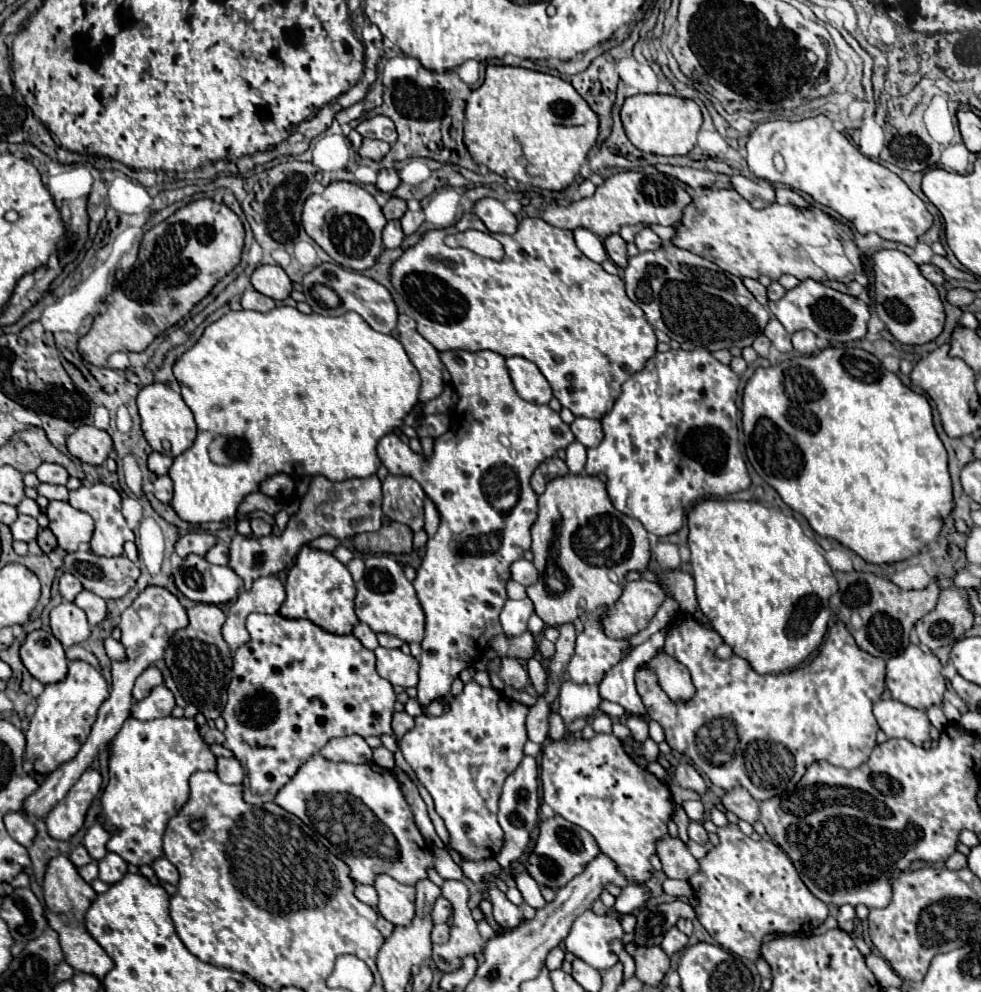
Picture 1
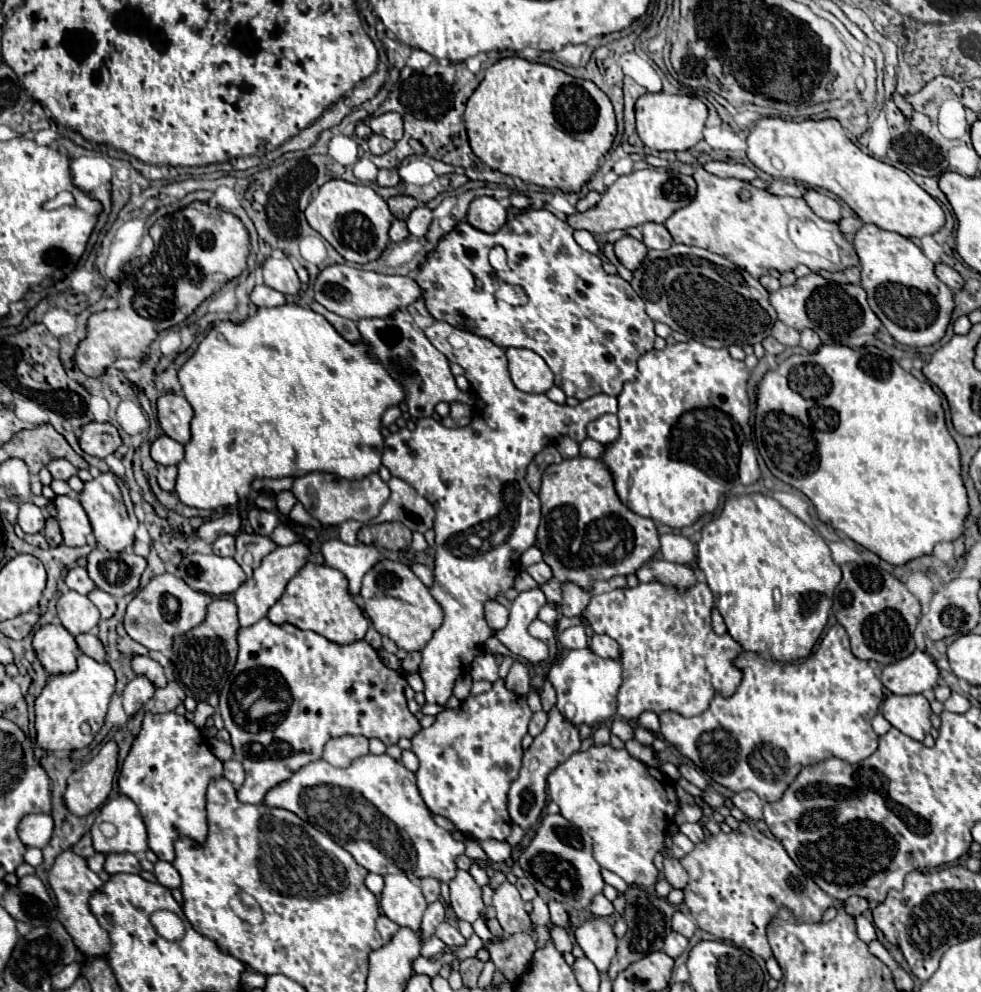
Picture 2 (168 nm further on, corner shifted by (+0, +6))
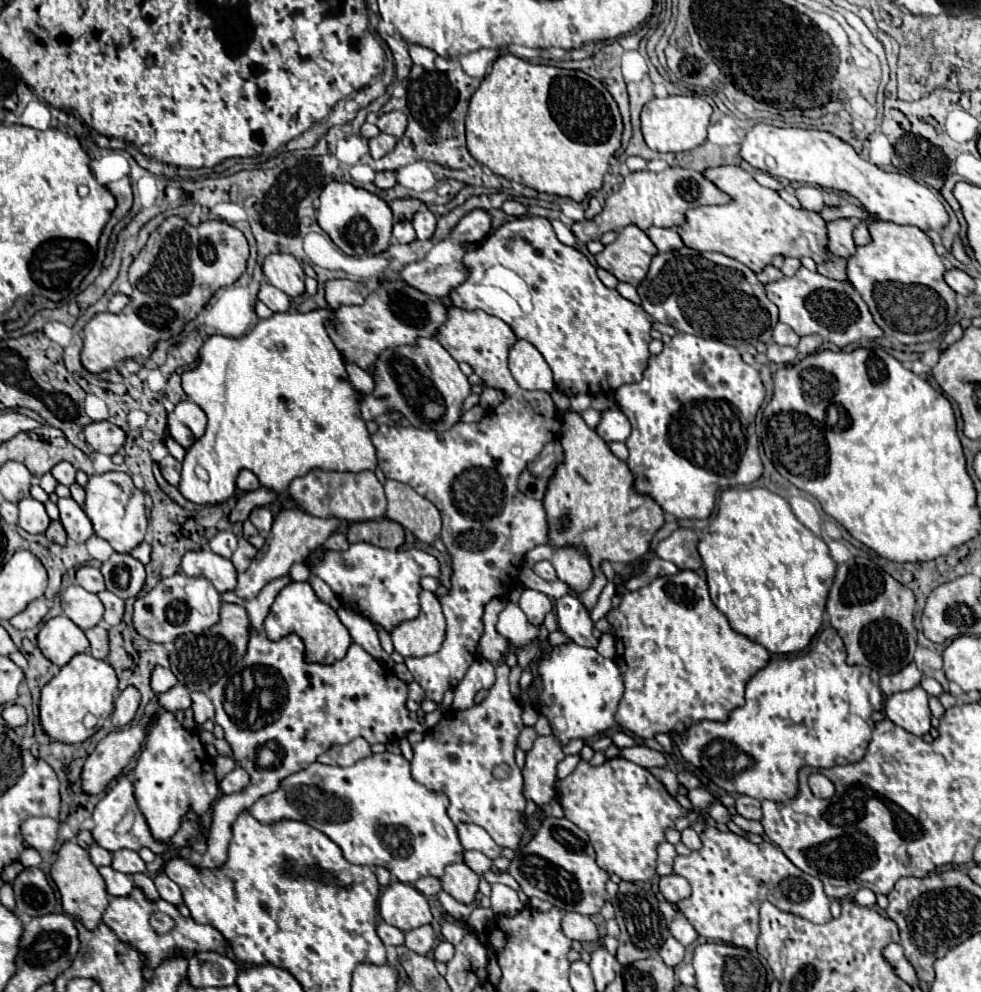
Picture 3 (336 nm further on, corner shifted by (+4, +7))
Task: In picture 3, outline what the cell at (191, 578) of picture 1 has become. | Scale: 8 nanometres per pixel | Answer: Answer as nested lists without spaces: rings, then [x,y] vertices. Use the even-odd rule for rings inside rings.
[[[190,551],[182,559],[182,571],[188,577],[210,579],[220,593],[232,591],[236,587],[236,569],[232,561],[212,551]]]

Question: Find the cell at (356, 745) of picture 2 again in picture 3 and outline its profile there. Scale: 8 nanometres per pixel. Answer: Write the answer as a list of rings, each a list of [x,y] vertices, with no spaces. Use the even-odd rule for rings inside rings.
[[[354,739],[346,745],[332,745],[324,755],[320,755],[320,763],[324,765],[338,765],[338,767],[350,767],[352,763],[366,759],[368,755],[372,755],[370,745],[366,739]]]

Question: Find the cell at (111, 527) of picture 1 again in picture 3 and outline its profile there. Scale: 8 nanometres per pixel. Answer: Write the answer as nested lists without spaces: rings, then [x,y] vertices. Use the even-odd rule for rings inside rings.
[[[110,471],[102,475],[92,475],[84,491],[86,491],[84,511],[92,519],[96,535],[106,539],[112,545],[112,549],[116,549],[118,553],[130,553],[136,545],[144,541],[148,529],[148,511],[144,505],[146,493],[132,483],[132,477],[128,473]]]

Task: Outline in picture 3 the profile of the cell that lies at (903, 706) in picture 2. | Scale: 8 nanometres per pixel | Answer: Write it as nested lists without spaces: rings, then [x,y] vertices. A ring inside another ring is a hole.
[[[918,685],[910,691],[894,693],[886,697],[884,703],[886,717],[898,727],[906,729],[912,735],[926,735],[930,731],[930,709],[928,709],[928,693]]]

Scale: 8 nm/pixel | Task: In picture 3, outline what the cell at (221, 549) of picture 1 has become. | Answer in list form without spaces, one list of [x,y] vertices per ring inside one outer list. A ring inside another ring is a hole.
[[[220,531],[220,535],[210,539],[210,549],[226,559],[236,551],[236,535],[232,531]]]

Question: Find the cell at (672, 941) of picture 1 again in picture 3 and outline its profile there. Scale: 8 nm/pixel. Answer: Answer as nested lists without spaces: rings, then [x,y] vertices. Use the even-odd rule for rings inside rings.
[[[668,937],[668,941],[660,949],[660,957],[668,967],[676,967],[684,959],[684,947],[674,937]]]

